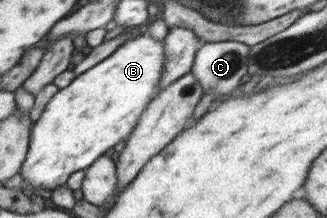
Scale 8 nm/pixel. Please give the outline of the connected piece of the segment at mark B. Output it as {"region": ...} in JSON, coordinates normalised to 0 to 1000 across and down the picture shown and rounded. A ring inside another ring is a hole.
{"region":[[[440,151],[385,183],[336,257],[239,344],[211,390],[177,413],[147,468],[122,546],[101,569],[89,674],[61,798],[98,862],[165,872],[205,839],[211,807],[235,780],[260,780],[306,711],[343,693],[367,642],[391,642],[434,514],[480,431],[477,399],[495,353],[502,298],[502,193]]]}

